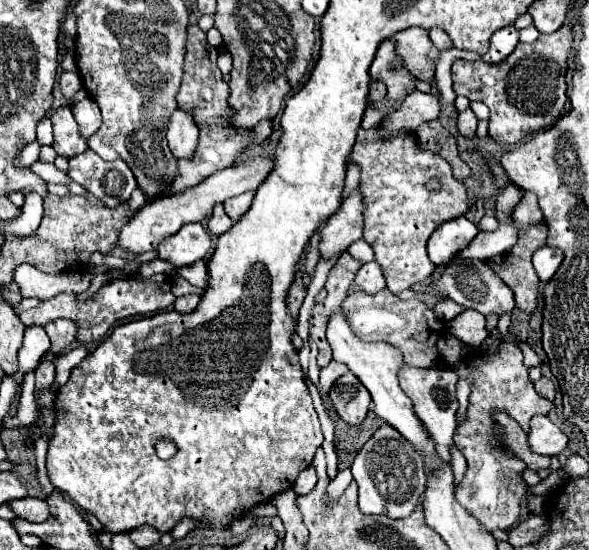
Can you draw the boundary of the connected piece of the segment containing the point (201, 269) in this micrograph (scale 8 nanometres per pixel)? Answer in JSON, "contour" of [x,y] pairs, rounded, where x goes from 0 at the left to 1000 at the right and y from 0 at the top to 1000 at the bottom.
{"contour":[[[338,473],[334,480],[324,480],[321,487],[301,487],[297,495],[290,495],[290,505],[307,502],[317,513],[324,513],[334,524],[348,524],[351,520],[351,476]]]}

